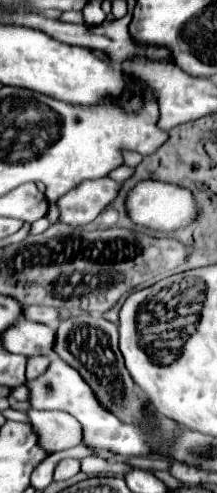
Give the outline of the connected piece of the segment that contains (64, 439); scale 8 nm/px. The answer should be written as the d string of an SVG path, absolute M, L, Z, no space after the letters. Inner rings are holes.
M29 411L29 423L39 435L39 443L49 453L83 445L81 423L65 411Z

